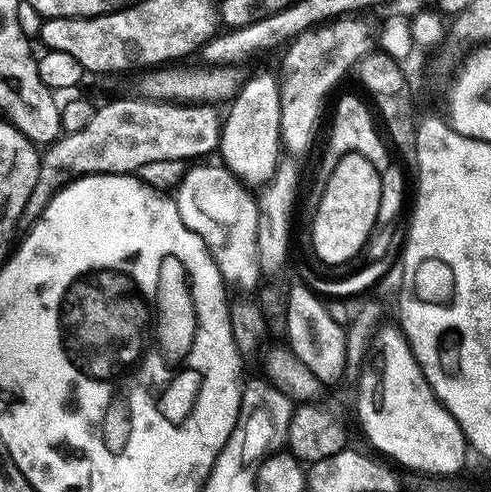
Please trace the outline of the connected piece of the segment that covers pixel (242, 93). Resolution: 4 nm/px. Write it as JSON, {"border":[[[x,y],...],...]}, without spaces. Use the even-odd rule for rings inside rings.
{"border":[[[253,75],[233,97],[230,104],[232,106],[222,128],[219,157],[226,169],[250,190],[262,188],[259,182],[254,182],[254,174],[258,174],[258,170],[270,170],[275,177],[280,166],[278,152],[281,153],[282,146],[278,88],[279,83],[275,75]],[[230,154],[234,154],[234,158],[230,158]],[[246,174],[250,174],[250,178],[246,178]]]}

